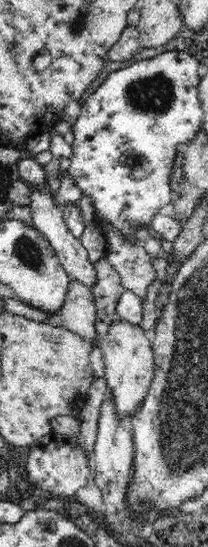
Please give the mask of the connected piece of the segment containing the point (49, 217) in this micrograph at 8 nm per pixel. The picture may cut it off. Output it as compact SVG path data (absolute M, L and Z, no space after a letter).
M46 182L31 184L30 188L32 189L30 211L34 224L33 227L47 239L52 250L55 251L56 258L59 259L70 278L74 282L79 282L80 286L85 286L88 290L93 291L94 284L98 282L94 263L89 260L87 249L81 244L80 238L75 237L65 224L63 218L64 210L55 203L53 191L51 191Z

